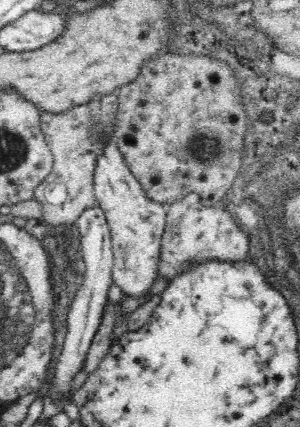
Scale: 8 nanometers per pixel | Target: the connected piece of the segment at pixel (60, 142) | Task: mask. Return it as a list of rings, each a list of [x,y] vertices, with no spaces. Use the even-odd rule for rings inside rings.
[[[112,92],[110,96],[104,96],[100,100],[92,100],[84,106],[74,106],[66,112],[40,112],[40,132],[54,156],[50,174],[46,180],[42,180],[34,188],[34,198],[40,202],[40,212],[42,220],[48,226],[74,226],[78,218],[86,212],[88,206],[96,206],[96,188],[94,188],[94,174],[98,160],[108,144],[114,142],[114,136],[118,136],[118,94]],[[48,184],[62,184],[66,186],[66,198],[62,204],[54,204],[44,200],[44,188]]]

